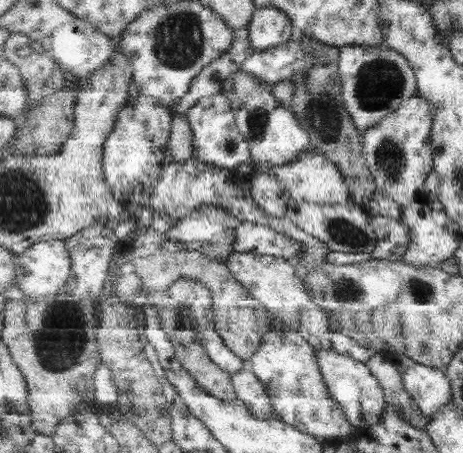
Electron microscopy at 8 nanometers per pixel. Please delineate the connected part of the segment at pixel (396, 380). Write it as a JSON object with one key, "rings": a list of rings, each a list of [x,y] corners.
{"rings":[[[373,353],[365,366],[371,370],[371,374],[379,380],[383,388],[385,402],[391,405],[402,417],[417,428],[425,429],[430,421],[419,405],[411,398],[405,389],[402,380],[402,371],[399,372],[392,361],[384,358],[379,353]]]}

